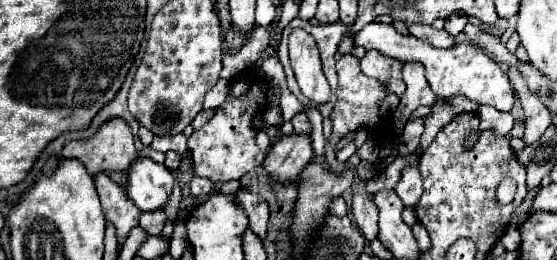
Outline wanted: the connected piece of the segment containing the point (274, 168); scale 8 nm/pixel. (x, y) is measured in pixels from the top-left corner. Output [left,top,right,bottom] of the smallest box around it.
[265,134,313,180]

